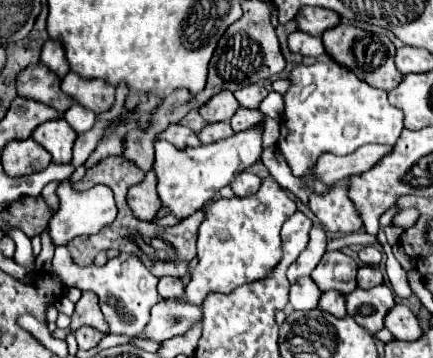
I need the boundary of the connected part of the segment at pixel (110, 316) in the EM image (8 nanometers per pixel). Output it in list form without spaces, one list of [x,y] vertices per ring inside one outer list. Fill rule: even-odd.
[[[66,246],[55,249],[51,275],[61,281],[63,287],[77,287],[79,291],[93,291],[99,297],[101,311],[111,327],[111,333],[125,333],[125,335],[139,335],[143,331],[143,325],[147,325],[149,309],[159,301],[157,293],[157,277],[133,255],[121,253],[115,259],[109,259],[107,265],[97,267],[79,267],[73,263]]]

